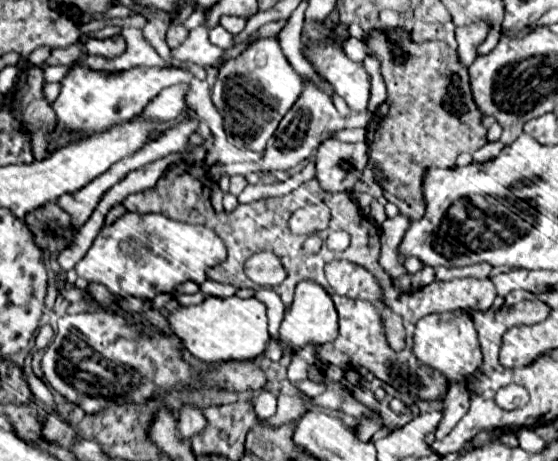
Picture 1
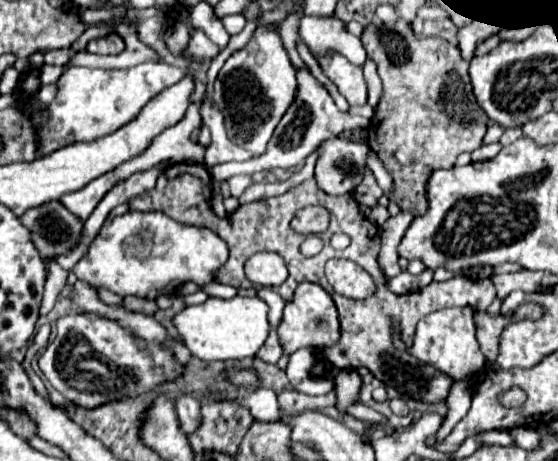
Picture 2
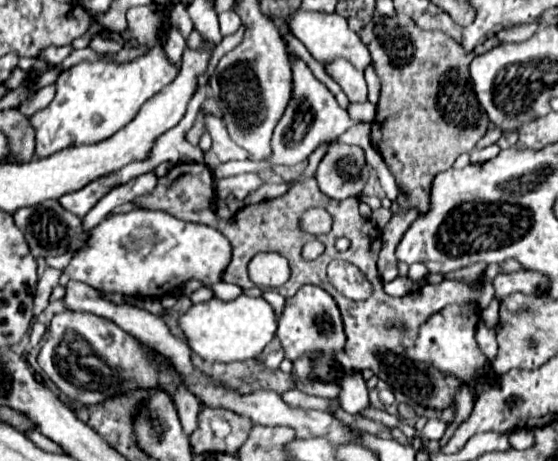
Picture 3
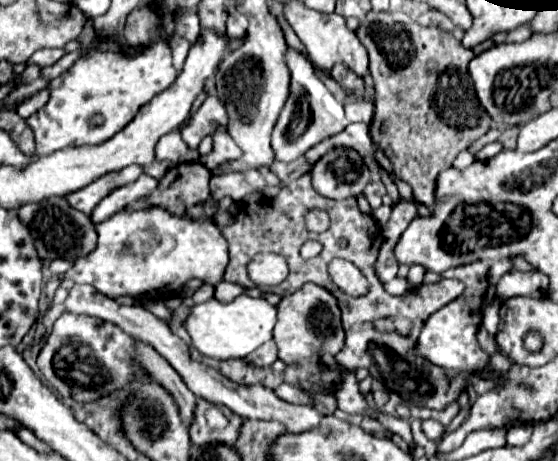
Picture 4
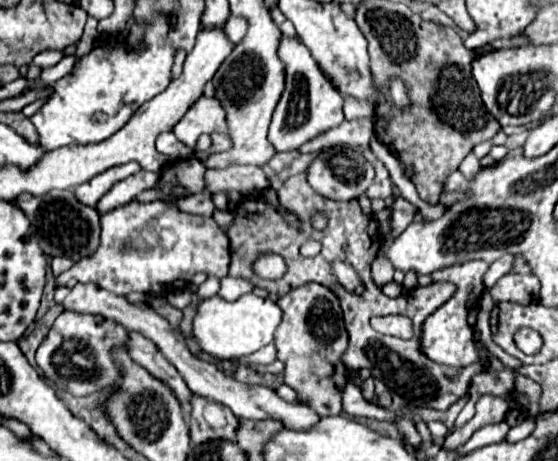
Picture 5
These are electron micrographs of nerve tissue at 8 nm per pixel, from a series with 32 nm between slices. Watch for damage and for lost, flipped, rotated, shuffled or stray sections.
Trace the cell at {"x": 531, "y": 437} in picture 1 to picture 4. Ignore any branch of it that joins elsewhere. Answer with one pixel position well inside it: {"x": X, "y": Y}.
{"x": 519, "y": 435}

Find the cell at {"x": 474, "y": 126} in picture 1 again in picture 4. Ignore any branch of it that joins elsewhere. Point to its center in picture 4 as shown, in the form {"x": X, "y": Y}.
{"x": 427, "y": 112}

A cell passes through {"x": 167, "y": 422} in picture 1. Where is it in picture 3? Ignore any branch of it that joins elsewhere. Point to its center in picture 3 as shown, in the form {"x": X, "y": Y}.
{"x": 160, "y": 432}

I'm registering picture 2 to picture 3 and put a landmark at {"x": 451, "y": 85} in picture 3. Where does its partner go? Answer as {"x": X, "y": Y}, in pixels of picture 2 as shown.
{"x": 450, "y": 85}

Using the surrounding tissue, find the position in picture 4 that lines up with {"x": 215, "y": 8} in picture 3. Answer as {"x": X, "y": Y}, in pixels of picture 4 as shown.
{"x": 221, "y": 9}

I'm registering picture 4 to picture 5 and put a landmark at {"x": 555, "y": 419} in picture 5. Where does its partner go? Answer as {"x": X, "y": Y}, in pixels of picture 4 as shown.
{"x": 551, "y": 424}

